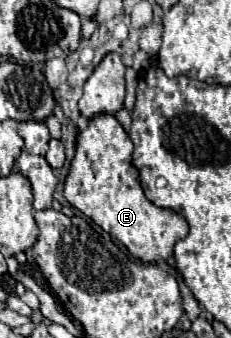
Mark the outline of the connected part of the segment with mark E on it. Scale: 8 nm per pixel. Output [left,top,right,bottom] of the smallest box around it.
[64,114,188,262]

